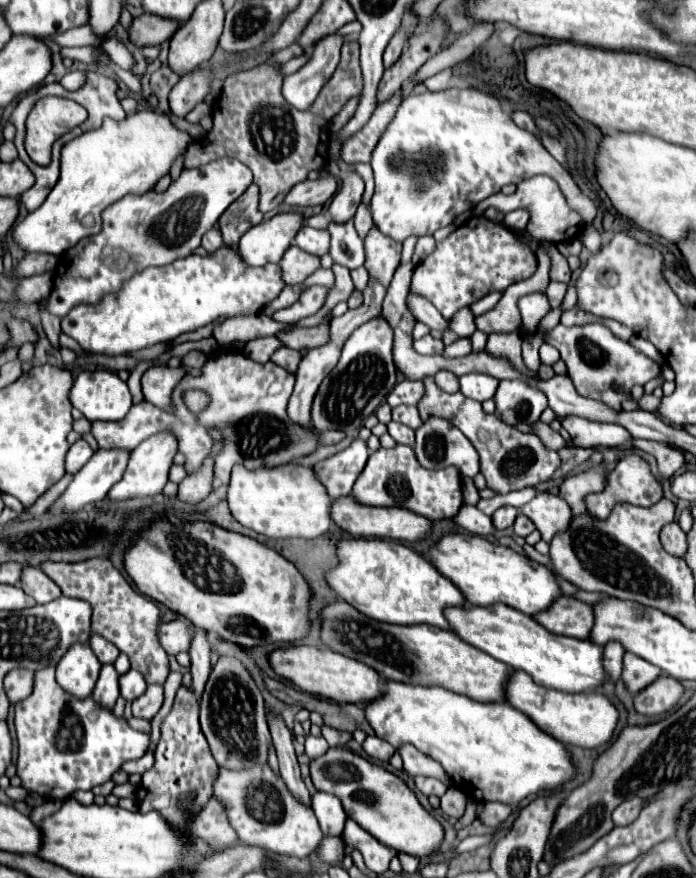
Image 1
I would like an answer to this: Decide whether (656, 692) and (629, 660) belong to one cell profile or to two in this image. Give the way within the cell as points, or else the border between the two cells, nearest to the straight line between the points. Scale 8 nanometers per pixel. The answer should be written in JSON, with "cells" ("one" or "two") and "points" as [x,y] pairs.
{"cells":"two","points":[[634,695],[639,694],[642,690],[644,690],[644,688],[647,688],[648,684],[655,682],[656,678],[658,676],[661,676],[661,673]]}

